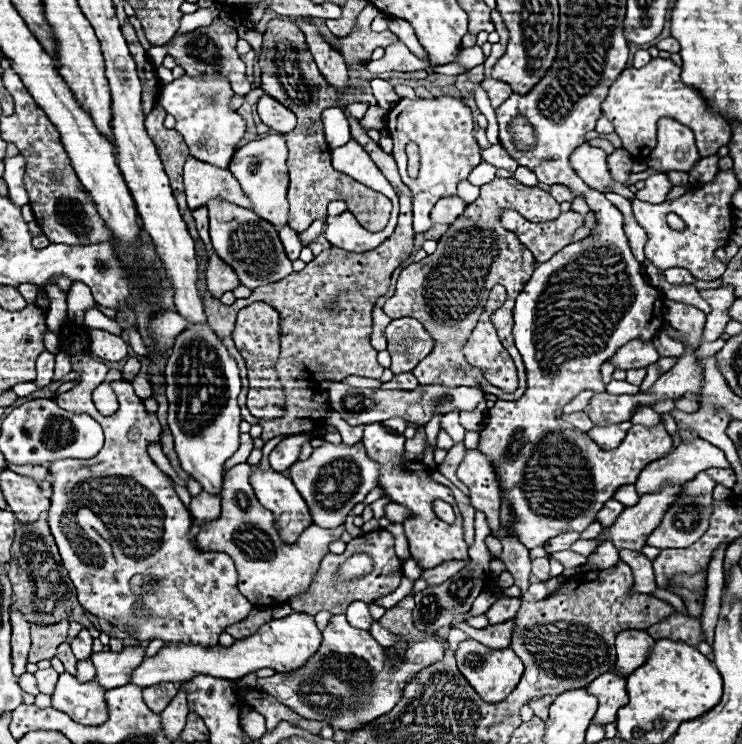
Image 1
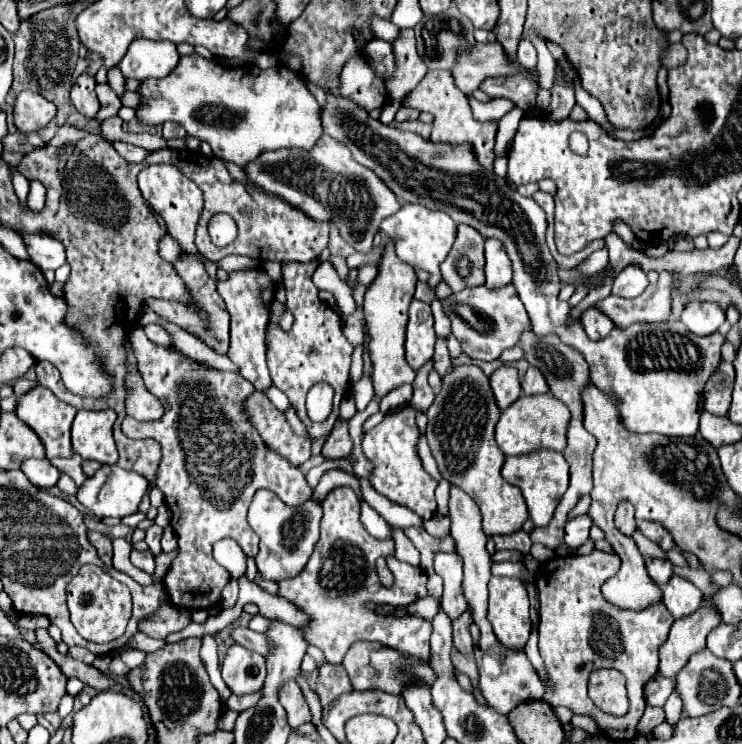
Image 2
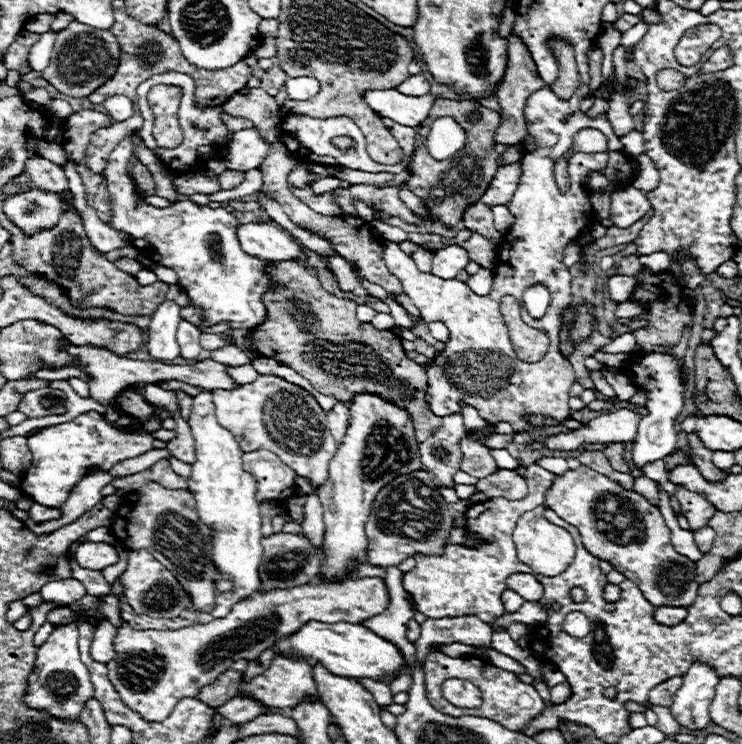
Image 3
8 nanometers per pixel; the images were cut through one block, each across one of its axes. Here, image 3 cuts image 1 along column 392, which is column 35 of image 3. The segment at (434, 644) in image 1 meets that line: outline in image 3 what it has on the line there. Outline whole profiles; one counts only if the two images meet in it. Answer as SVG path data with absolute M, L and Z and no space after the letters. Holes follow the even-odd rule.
M76 624L56 626L46 644L38 648L34 670L28 678L28 692L24 702L32 708L42 708L48 714L64 720L78 720L84 702L94 696L90 674L78 654L78 628Z

